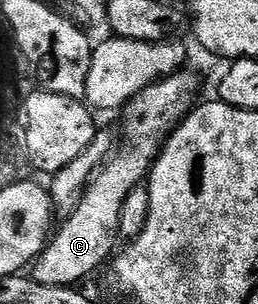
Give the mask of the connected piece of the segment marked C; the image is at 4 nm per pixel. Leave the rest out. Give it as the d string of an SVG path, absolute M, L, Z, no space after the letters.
M183 68L167 78L158 79L126 103L120 145L94 171L80 204L65 215L66 223L53 231L42 253L32 263L32 277L40 284L73 287L81 278L100 269L106 257L108 262L115 253L114 241L120 238L120 208L124 208L128 192L147 181L154 159L162 153L168 135L187 113L186 101L198 90L197 76L189 74L188 70Z

